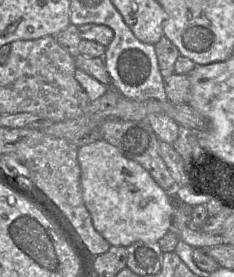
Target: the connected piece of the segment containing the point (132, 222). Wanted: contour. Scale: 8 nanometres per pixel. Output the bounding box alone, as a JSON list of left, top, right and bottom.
[77,140,172,248]

